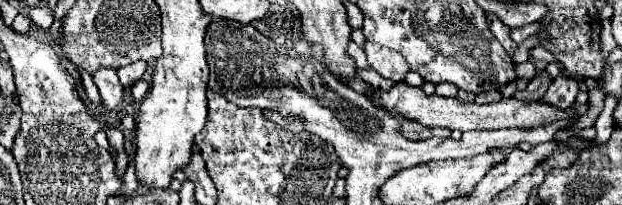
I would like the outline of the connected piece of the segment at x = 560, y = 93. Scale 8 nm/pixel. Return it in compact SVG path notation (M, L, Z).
M559 75L553 79L551 87L543 95L541 101L553 105L553 107L569 107L579 93L579 79L571 79L569 75Z

